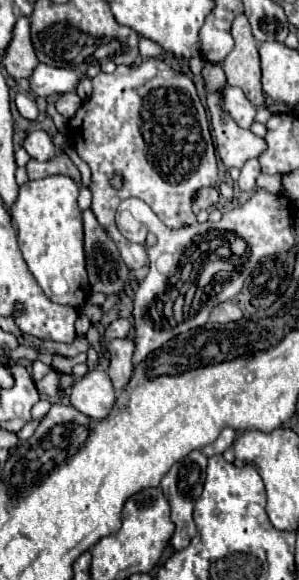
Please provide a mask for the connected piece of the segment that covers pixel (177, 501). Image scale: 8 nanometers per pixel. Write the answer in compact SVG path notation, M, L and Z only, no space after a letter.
M191 451L183 461L177 461L161 481L161 489L163 489L163 493L171 505L171 521L175 523L175 535L171 539L171 545L175 549L187 547L191 537L195 535L195 523L193 523L191 513L195 507L195 501L199 499L199 495L203 491L205 471L207 471L207 457L201 451Z

